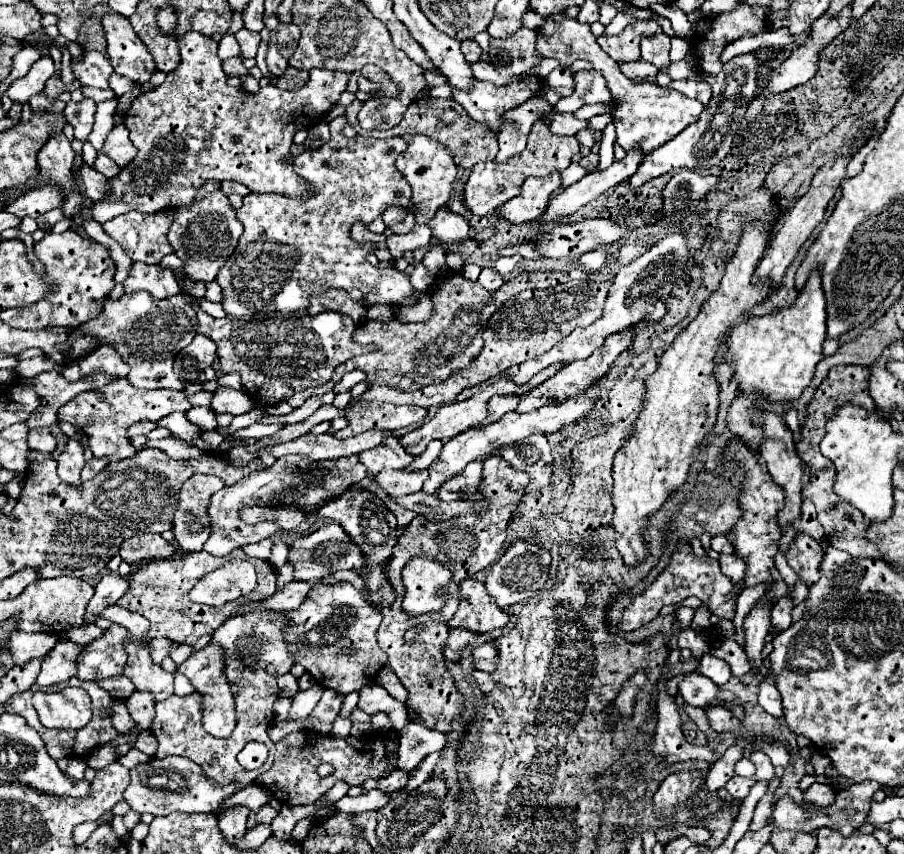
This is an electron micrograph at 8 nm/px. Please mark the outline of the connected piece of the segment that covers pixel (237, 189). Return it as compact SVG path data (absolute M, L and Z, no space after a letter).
M223 181L220 185L220 191L222 191L222 193L227 196L232 195L233 193L246 196L251 193L251 191L246 186L234 181Z

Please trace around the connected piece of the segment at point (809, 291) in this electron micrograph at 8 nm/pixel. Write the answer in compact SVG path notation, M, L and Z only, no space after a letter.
M812 271L808 283L802 287L792 305L774 309L764 317L750 317L732 329L732 335L728 339L728 351L730 351L728 363L732 363L734 367L734 379L738 383L738 389L746 393L762 391L762 395L774 403L798 399L804 387L810 385L818 361L824 357L822 355L824 339L826 339L826 299L822 289L822 277L818 271Z

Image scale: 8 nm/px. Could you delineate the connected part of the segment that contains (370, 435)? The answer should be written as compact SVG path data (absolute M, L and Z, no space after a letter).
M368 431L362 433L358 437L350 437L350 439L336 439L334 435L322 433L322 435L304 435L300 439L294 439L290 443L282 443L276 447L266 447L266 451L270 451L274 457L282 457L282 455L302 455L308 457L312 461L328 461L328 459L340 459L344 455L354 455L366 449L372 449L376 445L382 443L382 439L388 433L384 431Z

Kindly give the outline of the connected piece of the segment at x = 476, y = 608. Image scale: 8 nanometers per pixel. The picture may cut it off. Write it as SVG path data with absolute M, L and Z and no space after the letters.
M464 579L460 583L458 599L458 611L450 619L448 627L464 627L474 633L486 633L508 623L508 615L490 595L486 595L486 587L476 579Z

